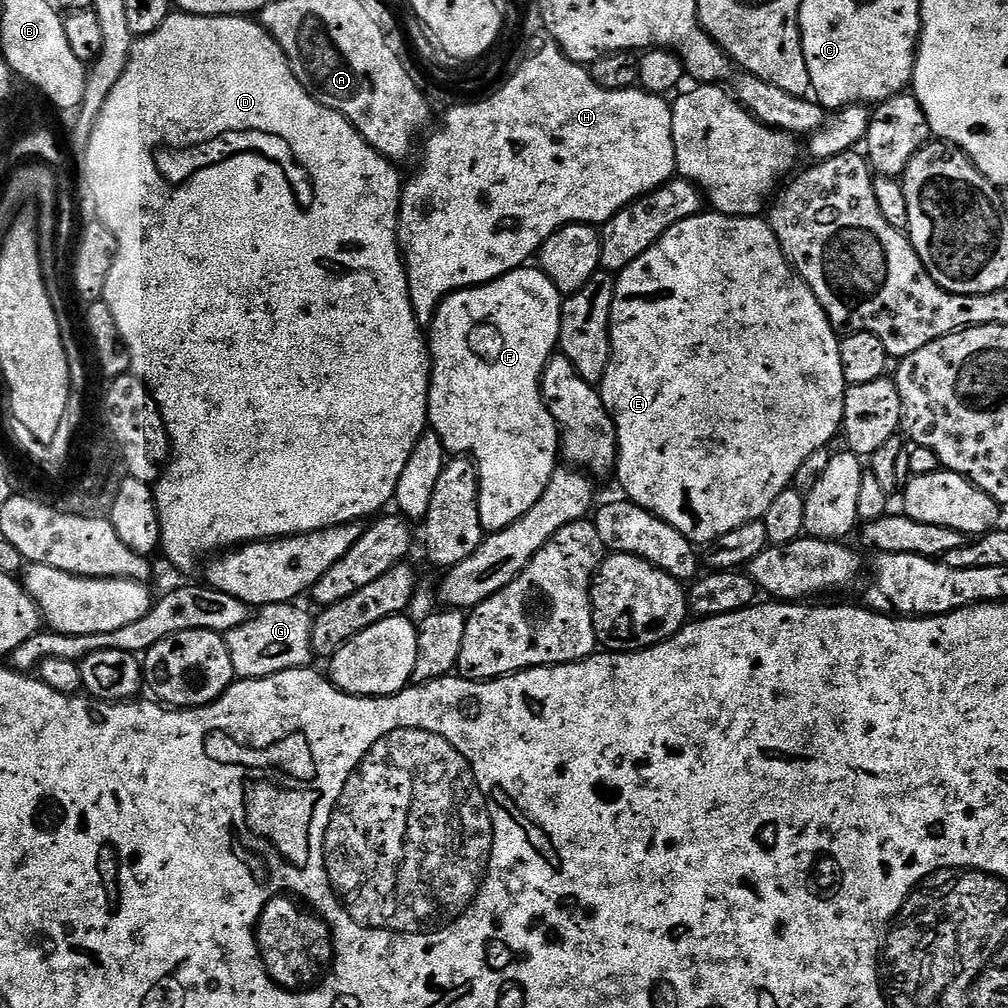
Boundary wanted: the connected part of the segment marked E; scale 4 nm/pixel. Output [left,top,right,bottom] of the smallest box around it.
[598,210,846,546]

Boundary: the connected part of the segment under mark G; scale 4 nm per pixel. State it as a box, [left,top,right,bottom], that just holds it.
[226,603,313,680]

